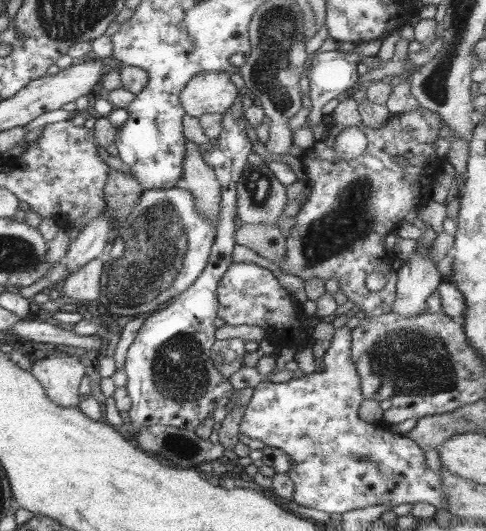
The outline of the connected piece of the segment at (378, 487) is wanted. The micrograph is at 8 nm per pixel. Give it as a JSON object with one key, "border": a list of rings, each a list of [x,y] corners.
{"border":[[[347,325],[336,330],[322,360],[325,364],[322,372],[287,383],[259,383],[240,423],[241,434],[282,449],[292,459],[291,469],[287,471],[287,477],[295,485],[292,501],[325,513],[341,514],[372,505],[394,507],[401,503],[427,503],[438,510],[447,510],[441,477],[428,468],[424,451],[410,437],[397,436],[377,423],[365,423],[359,418],[358,408],[364,397],[357,369],[351,361],[351,329]]]}

